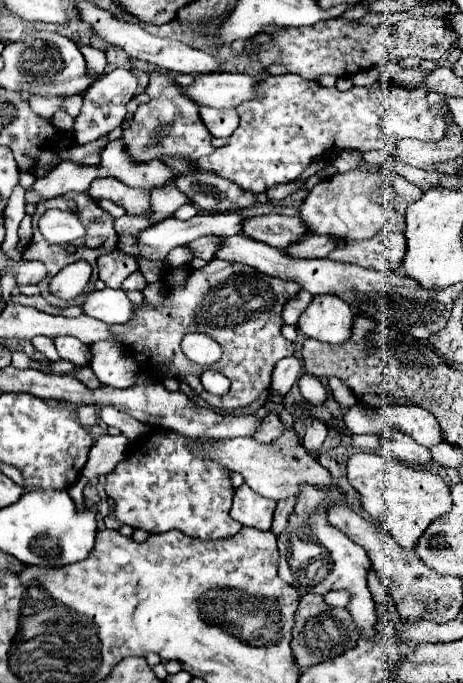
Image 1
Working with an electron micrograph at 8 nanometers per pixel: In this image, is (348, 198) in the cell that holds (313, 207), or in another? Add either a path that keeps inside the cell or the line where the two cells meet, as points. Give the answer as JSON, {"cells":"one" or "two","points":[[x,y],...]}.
{"cells":"one","points":[[329,206]]}

